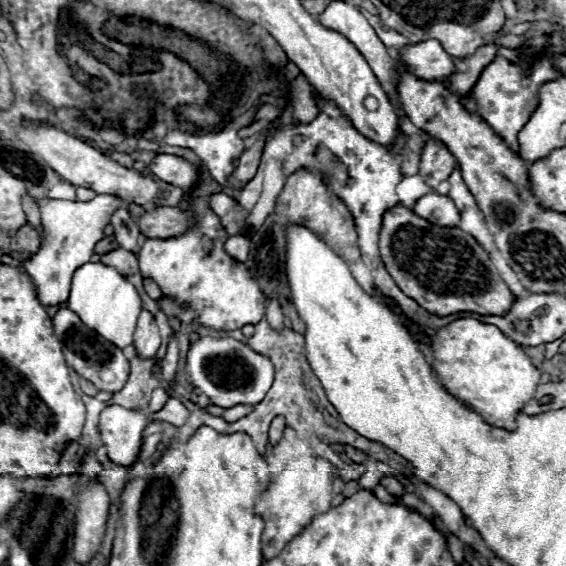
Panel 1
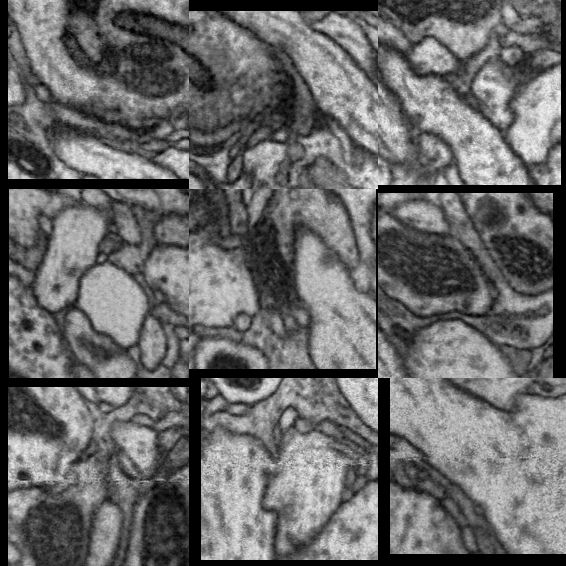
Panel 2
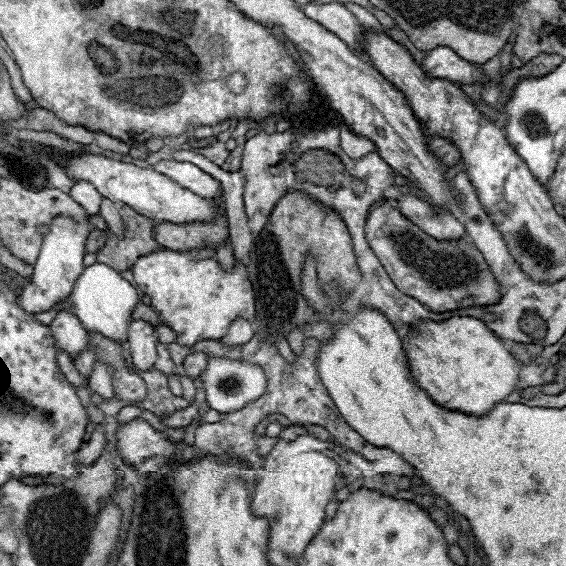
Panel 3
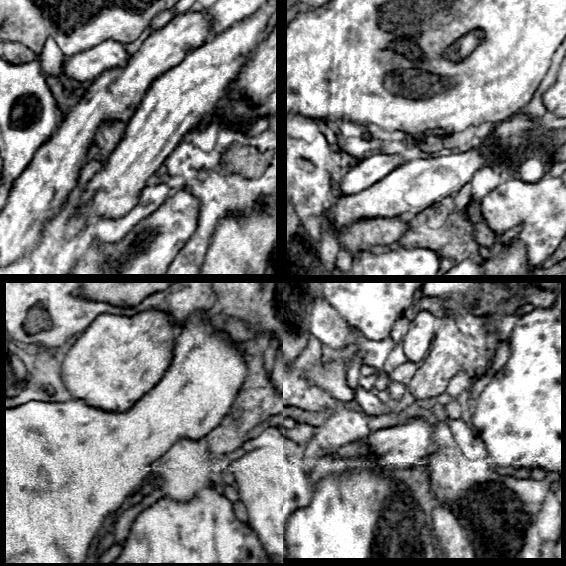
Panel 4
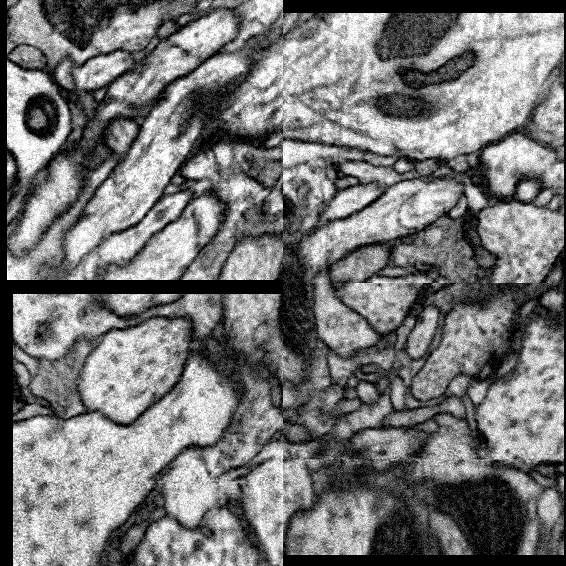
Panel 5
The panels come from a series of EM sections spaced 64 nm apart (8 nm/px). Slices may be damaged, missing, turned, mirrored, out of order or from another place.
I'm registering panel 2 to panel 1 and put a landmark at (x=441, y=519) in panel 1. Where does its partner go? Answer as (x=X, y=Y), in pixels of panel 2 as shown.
(x=453, y=506)

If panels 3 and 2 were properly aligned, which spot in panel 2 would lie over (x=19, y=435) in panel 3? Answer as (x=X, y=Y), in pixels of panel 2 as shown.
(x=26, y=445)

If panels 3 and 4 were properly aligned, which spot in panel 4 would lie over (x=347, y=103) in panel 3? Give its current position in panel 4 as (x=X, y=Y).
(x=210, y=94)

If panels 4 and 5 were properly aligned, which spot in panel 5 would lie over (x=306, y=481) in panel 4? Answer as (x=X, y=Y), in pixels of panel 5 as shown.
(x=308, y=478)

